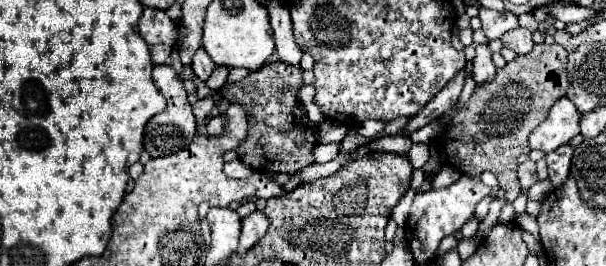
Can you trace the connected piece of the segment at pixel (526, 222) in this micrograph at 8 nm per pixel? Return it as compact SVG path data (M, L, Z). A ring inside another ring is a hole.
M528 212L518 214L518 216L516 216L516 224L518 224L522 230L526 230L526 232L530 232L530 234L534 234L534 236L538 238L538 224L536 224L536 216L530 216Z

